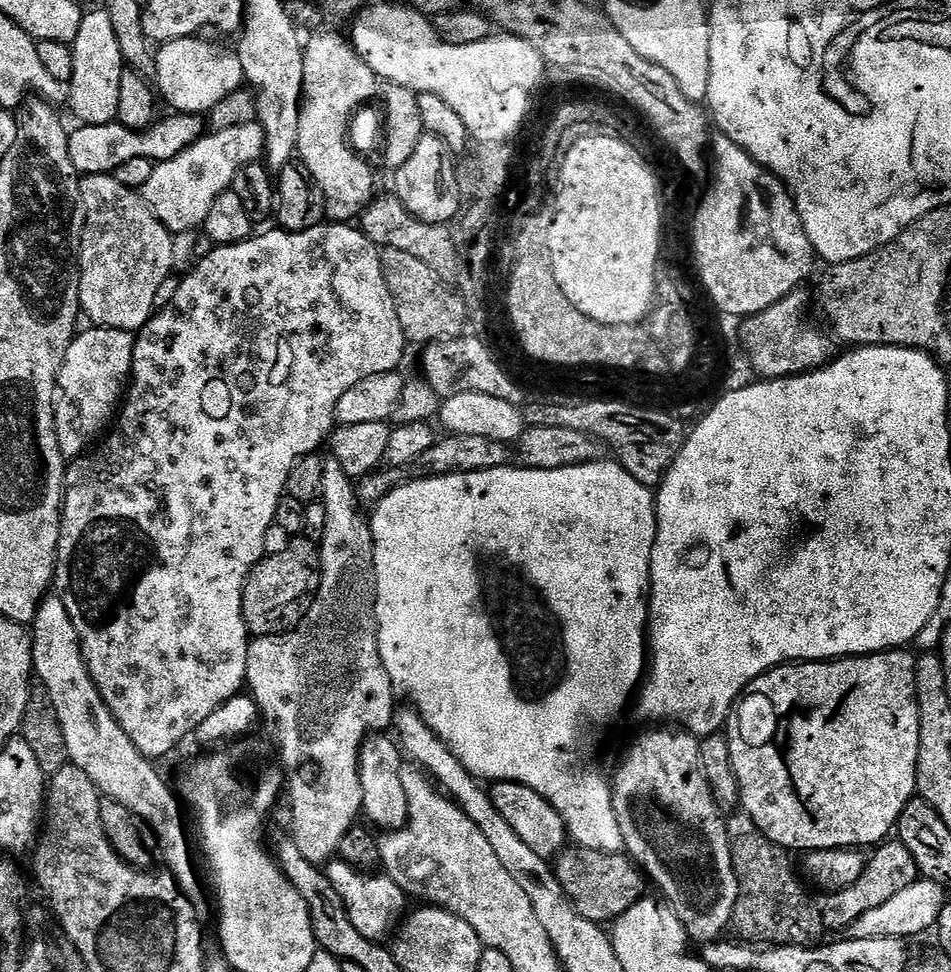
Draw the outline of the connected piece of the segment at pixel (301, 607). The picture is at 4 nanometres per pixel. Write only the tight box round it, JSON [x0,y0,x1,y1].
[242,538,320,637]

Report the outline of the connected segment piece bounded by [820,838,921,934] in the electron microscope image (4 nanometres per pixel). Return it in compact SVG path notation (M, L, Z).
M889 838L883 841L873 852L876 853L867 857L867 864L862 874L850 886L837 892L829 892L823 897L825 900L822 900L820 904L820 913L824 927L829 933L847 933L852 924L858 922L858 918L862 918L862 914L867 914L877 906L883 906L885 902L890 902L894 894L906 890L906 886L921 879L918 866L914 862L914 854L910 854L910 850L899 838Z

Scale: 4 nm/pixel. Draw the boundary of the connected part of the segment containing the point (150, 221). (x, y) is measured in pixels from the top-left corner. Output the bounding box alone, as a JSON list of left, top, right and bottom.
[78,174,176,333]

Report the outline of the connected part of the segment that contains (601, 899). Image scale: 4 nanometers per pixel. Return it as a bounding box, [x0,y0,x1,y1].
[554,846,645,926]

